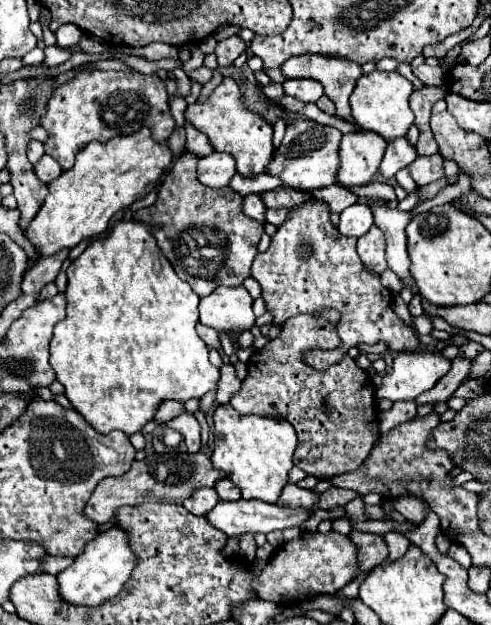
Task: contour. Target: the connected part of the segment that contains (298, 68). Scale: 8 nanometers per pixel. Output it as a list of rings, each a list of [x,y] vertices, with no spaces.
[[[300,55],[290,57],[280,69],[286,79],[310,78],[322,83],[324,93],[336,105],[336,115],[342,119],[350,117],[348,97],[354,91],[358,77],[362,75],[358,63],[342,61],[340,57]]]

